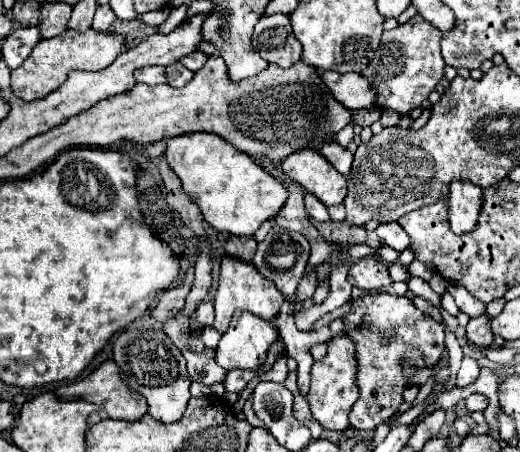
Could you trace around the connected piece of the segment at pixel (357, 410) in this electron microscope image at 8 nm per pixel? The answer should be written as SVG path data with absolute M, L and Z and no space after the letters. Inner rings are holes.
M388 292L364 294L350 300L348 304L352 306L352 310L342 320L346 336L352 336L356 344L356 380L360 390L360 398L350 410L350 424L356 430L374 430L378 424L386 422L392 414L396 414L398 406L404 402L402 394L408 388L408 378L404 378L402 372L404 352L420 350L424 358L428 358L428 362L436 364L444 348L444 328L436 320L426 318L406 296L396 296ZM362 332L372 332L372 336L368 336L368 340L360 340Z

